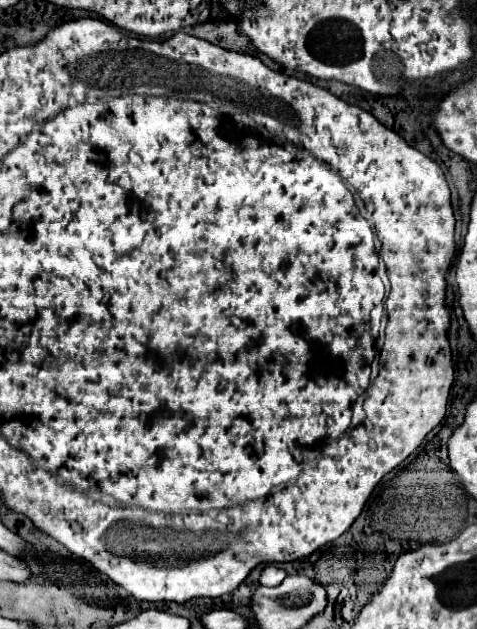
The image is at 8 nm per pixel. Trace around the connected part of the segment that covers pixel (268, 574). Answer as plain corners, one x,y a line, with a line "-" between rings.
267,565
267,567
263,569
261,577
259,577
259,583
265,585
265,587
277,587
285,577
287,577
285,571
281,571
281,569
273,567
273,565

